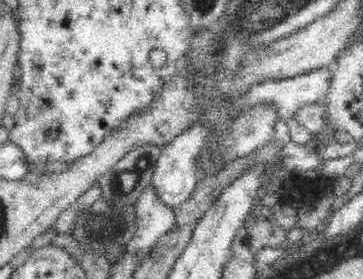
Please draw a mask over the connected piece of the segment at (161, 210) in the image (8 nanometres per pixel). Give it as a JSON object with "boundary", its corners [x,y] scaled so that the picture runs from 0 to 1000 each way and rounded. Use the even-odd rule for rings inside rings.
{"boundary":[[[419,667],[397,681],[372,738],[375,832],[353,864],[347,903],[391,910],[413,903],[441,849],[485,817],[485,760],[441,720]]]}

